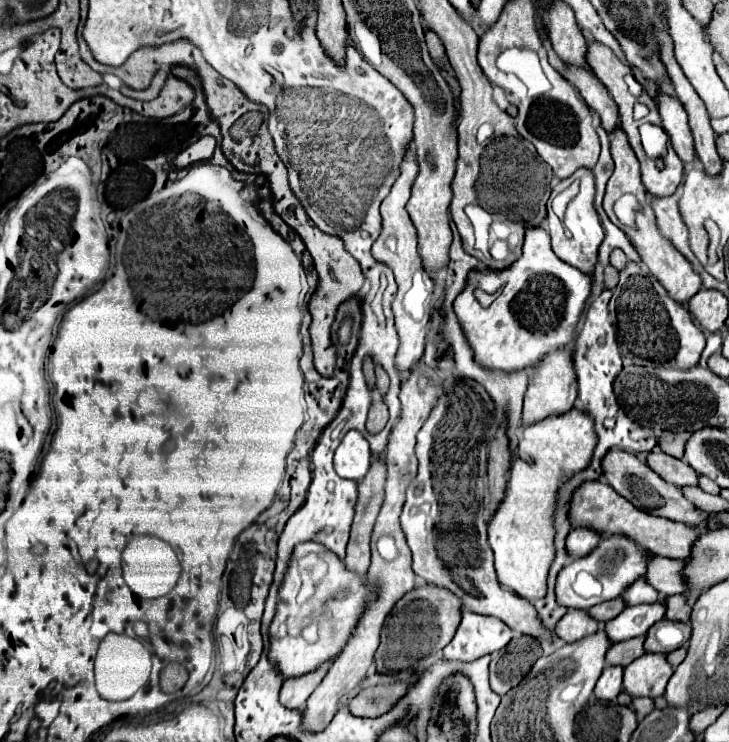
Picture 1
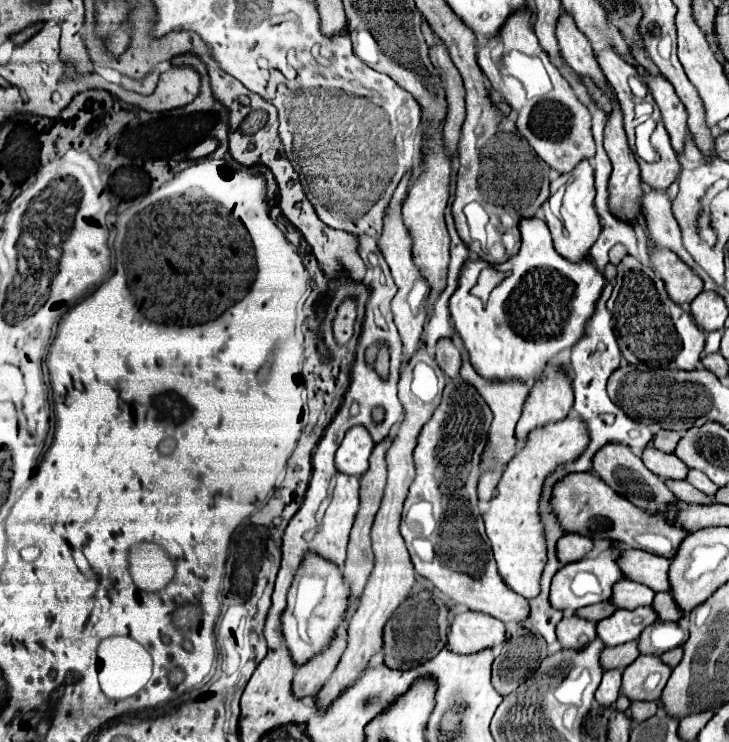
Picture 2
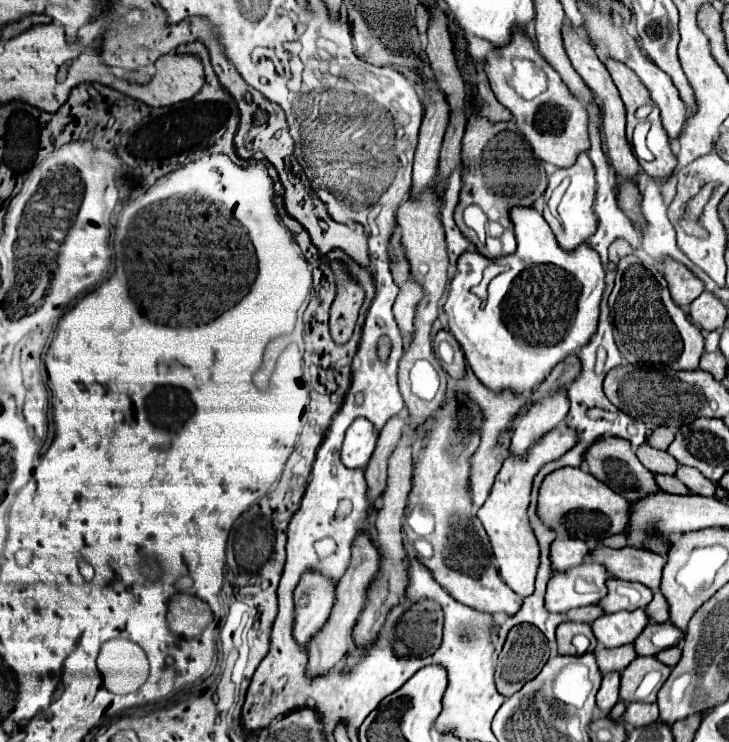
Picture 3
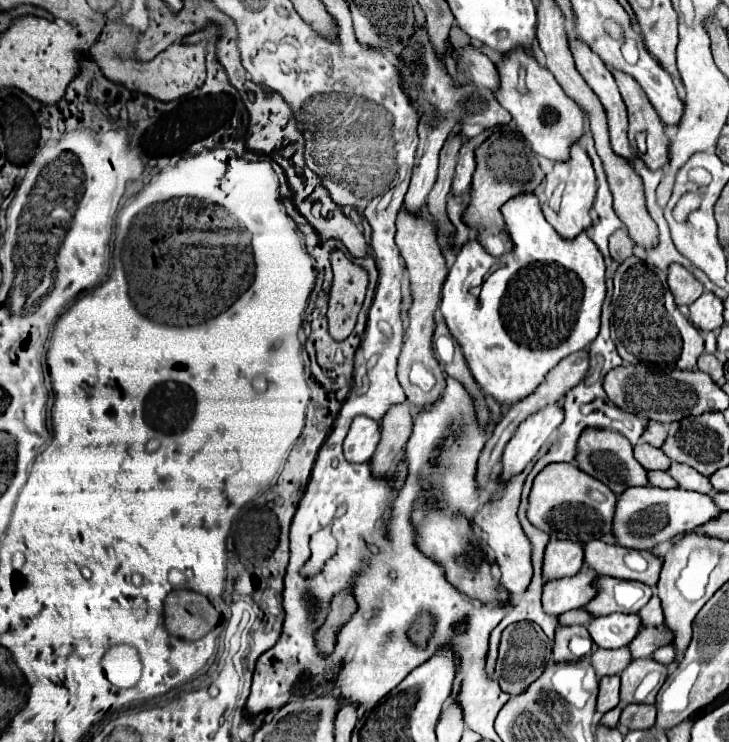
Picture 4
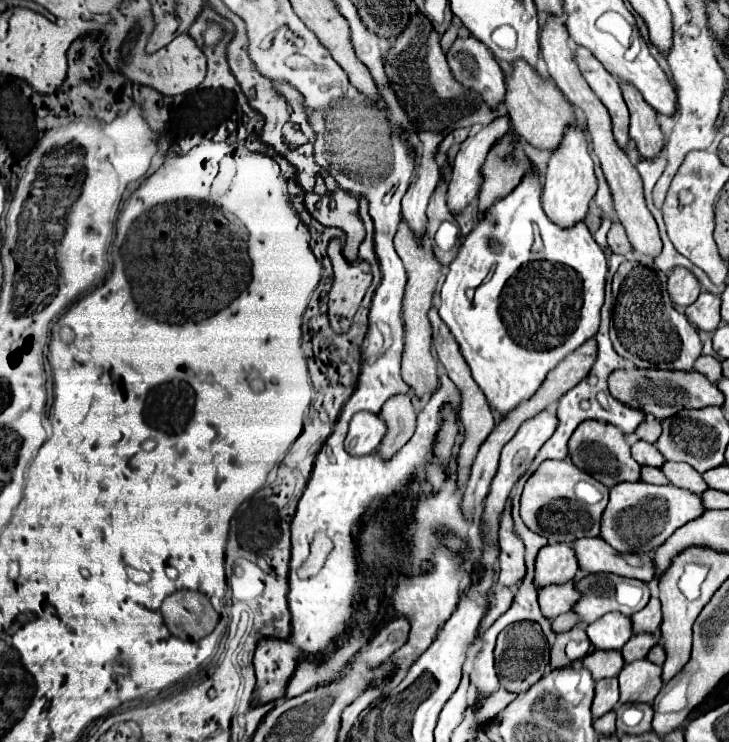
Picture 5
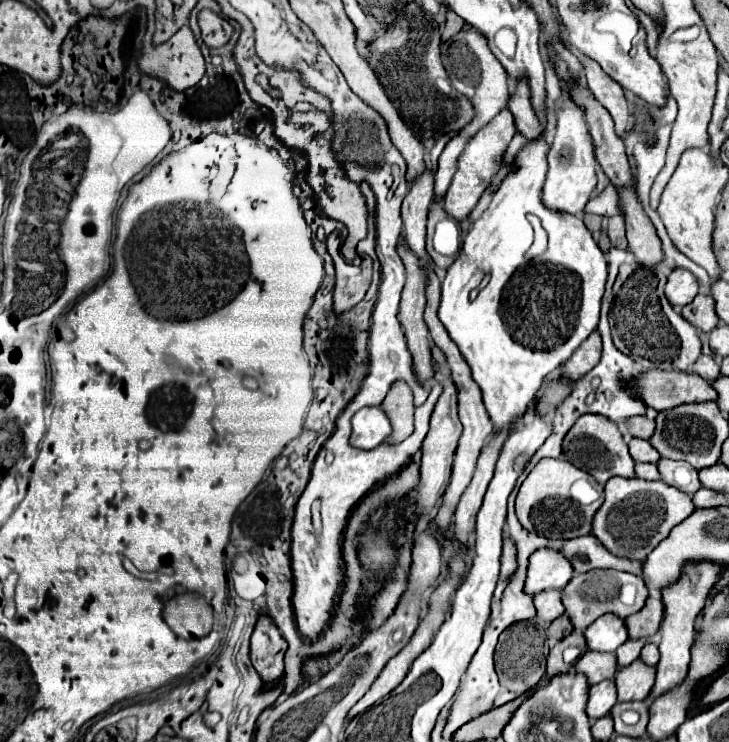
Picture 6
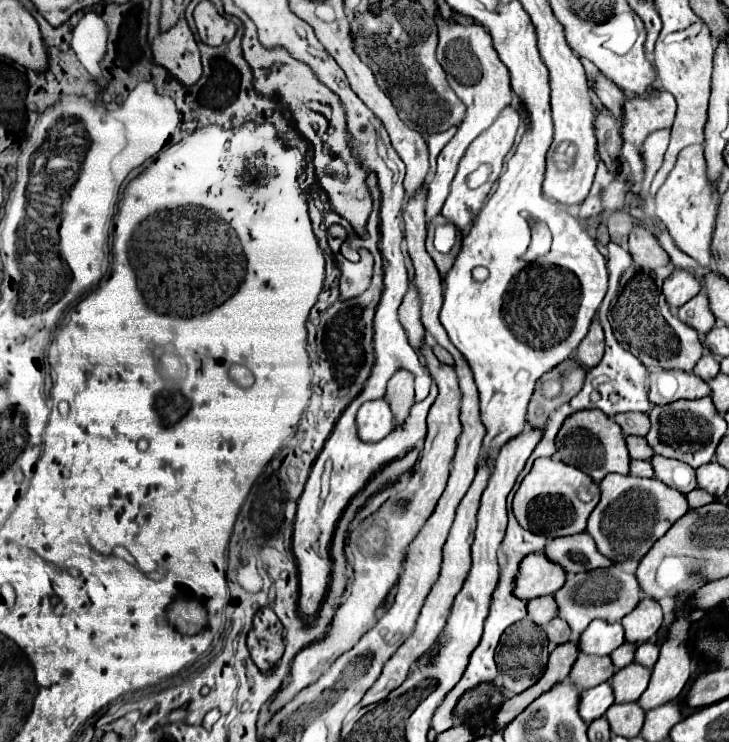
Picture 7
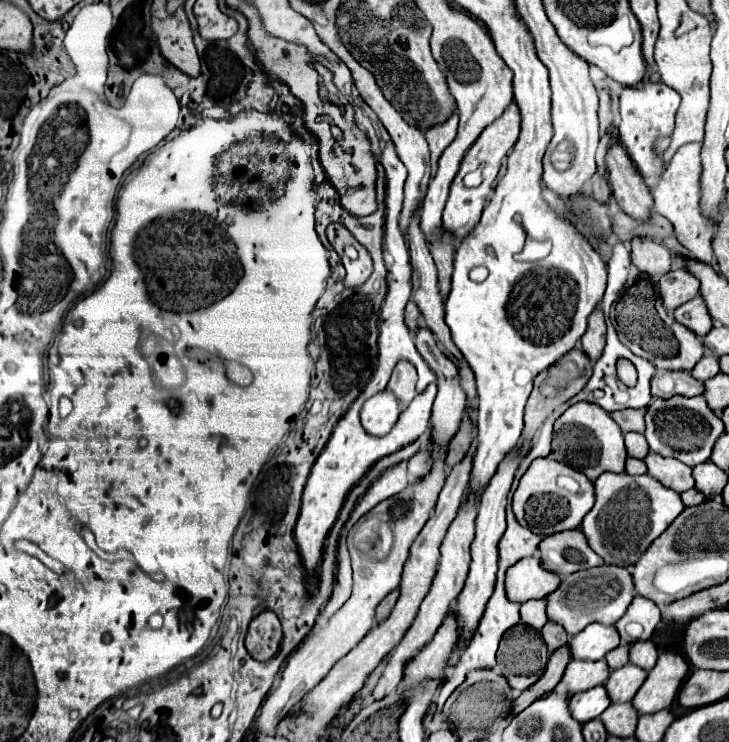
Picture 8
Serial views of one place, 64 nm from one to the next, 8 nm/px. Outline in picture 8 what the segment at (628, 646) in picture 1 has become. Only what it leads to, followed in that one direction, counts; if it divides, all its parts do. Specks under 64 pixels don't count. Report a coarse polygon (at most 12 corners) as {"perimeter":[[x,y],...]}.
{"perimeter":[[570,660],[560,680],[568,694],[604,684],[606,660]]}

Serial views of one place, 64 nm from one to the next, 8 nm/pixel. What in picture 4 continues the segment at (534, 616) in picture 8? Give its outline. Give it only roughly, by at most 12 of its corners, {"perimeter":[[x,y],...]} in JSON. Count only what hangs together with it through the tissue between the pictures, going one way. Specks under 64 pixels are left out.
{"perimeter":[[592,570],[544,584],[542,608],[560,616],[584,606],[594,590]]}

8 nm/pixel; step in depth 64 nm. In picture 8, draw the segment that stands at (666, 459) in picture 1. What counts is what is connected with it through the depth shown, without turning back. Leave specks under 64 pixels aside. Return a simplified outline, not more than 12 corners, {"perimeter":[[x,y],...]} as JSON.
{"perimeter":[[624,434],[628,456],[644,458],[648,454],[644,434]]}

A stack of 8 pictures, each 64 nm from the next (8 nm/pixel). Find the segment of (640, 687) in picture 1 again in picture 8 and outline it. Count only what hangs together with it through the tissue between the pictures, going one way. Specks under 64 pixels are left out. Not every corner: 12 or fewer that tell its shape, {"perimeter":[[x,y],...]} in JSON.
{"perimeter":[[626,664],[604,688],[610,702],[630,702],[646,680],[646,670]]}

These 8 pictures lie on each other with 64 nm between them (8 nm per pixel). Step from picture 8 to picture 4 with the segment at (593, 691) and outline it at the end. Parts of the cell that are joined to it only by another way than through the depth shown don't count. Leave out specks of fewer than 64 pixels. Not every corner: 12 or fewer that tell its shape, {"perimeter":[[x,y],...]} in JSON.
{"perimeter":[[618,676],[600,680],[598,714],[618,704]]}

